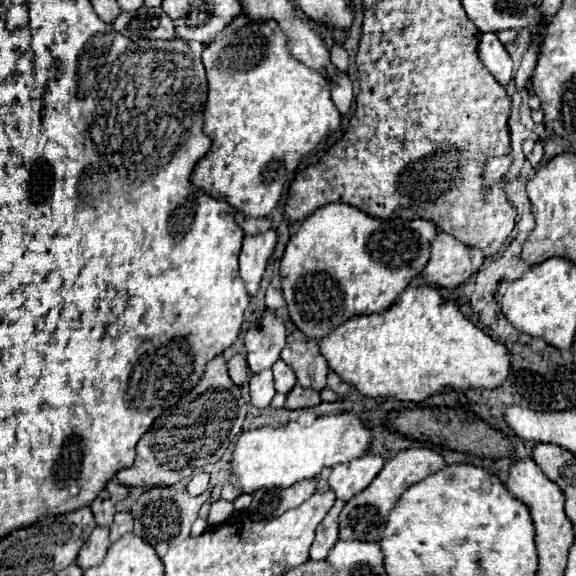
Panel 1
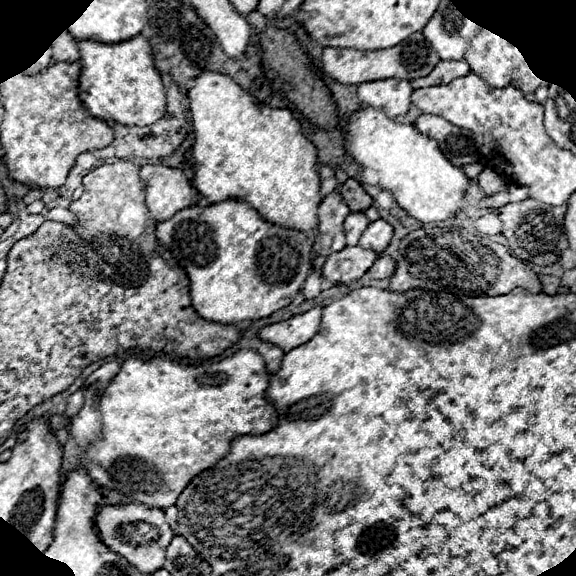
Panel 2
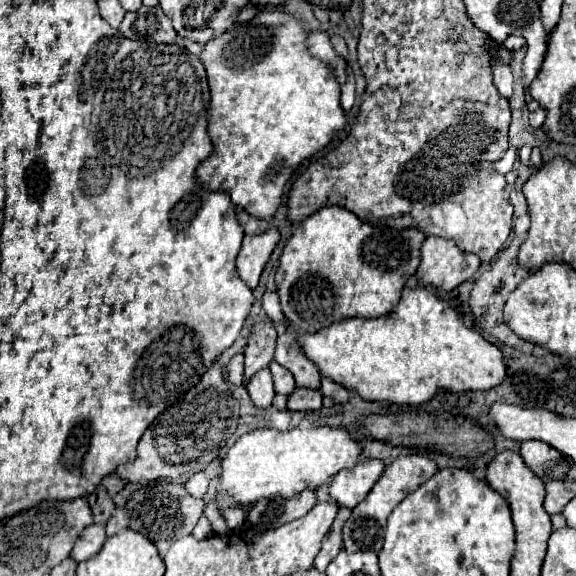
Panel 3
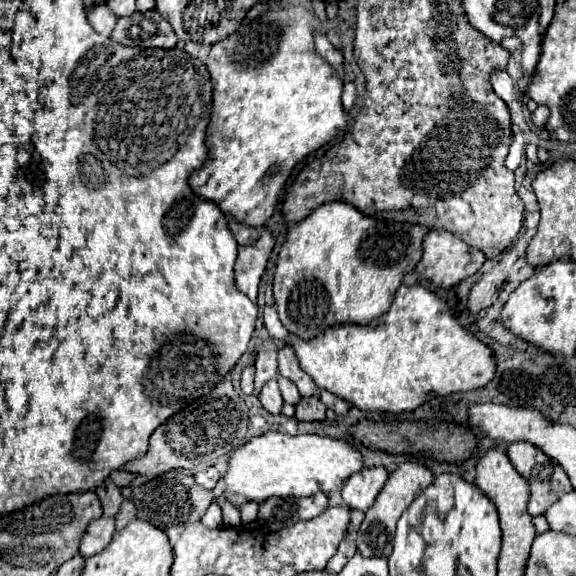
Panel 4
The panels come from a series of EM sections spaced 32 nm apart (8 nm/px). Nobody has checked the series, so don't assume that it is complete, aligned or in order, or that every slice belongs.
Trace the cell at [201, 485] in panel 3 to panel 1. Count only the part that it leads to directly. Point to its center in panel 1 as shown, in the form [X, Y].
[199, 485]

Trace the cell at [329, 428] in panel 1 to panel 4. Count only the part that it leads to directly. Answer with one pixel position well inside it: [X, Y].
[282, 464]

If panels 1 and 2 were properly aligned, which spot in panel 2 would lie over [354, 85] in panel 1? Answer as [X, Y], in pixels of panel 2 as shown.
[89, 372]

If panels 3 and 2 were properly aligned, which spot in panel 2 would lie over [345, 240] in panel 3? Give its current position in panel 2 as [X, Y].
[214, 280]

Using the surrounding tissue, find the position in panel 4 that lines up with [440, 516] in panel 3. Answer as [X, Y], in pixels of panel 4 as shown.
[440, 521]

